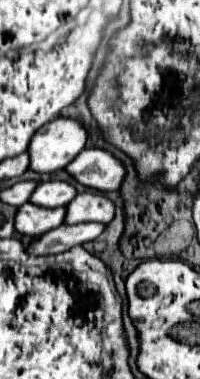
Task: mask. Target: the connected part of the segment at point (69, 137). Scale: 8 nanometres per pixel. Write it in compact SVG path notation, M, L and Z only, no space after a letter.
M55 118L47 122L39 132L35 132L27 148L31 160L29 170L51 174L65 168L85 148L85 140L87 132L77 120Z

